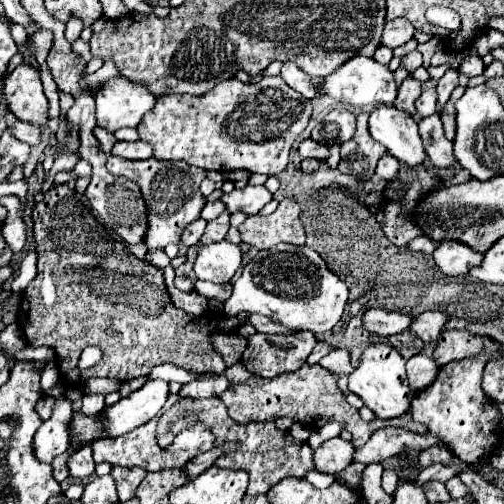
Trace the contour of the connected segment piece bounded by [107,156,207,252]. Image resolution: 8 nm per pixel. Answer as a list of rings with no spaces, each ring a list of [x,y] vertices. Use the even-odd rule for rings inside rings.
[[[109,156],[107,170],[115,176],[125,176],[139,184],[139,190],[147,206],[147,230],[143,236],[147,252],[161,250],[167,244],[179,244],[183,230],[201,216],[201,210],[207,204],[205,196],[201,204],[201,190],[199,190],[199,184],[205,178],[205,170],[197,166],[189,166],[185,162],[155,162],[155,158],[125,162],[123,158]]]

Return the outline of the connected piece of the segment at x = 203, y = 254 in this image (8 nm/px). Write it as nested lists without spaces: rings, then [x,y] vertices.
[[[221,240],[203,246],[195,262],[195,274],[199,280],[231,282],[239,266],[241,266],[241,248],[227,240]]]

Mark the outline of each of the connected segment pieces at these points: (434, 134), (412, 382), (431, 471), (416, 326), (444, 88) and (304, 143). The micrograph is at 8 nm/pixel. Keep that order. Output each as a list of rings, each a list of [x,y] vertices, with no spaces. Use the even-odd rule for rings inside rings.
[[[437,112],[429,118],[423,118],[419,122],[419,130],[421,130],[421,138],[425,142],[427,156],[431,158],[435,168],[443,170],[443,168],[455,168],[459,164],[453,154],[453,142],[449,142],[445,138],[441,118]]]
[[[415,354],[407,360],[407,378],[409,378],[409,386],[413,392],[423,390],[427,384],[433,382],[433,378],[437,376],[439,364],[435,364],[433,358],[425,356],[425,354]]]
[[[455,458],[453,464],[449,464],[449,466],[443,466],[443,464],[431,464],[431,466],[427,466],[425,470],[421,470],[421,474],[419,474],[419,478],[415,480],[415,484],[417,484],[417,486],[423,486],[423,484],[429,482],[429,480],[447,482],[447,480],[453,478],[461,468],[465,468],[465,464],[463,464],[459,458]]]
[[[423,312],[413,318],[409,330],[415,332],[423,342],[435,342],[443,324],[449,320],[447,314],[441,312]]]
[[[449,68],[449,70],[445,72],[445,76],[443,76],[443,78],[439,78],[439,82],[437,82],[439,108],[443,108],[443,106],[445,106],[445,102],[449,100],[451,92],[453,92],[453,88],[457,86],[457,76],[459,76],[459,72],[457,72],[457,70],[453,70],[453,68]]]
[[[311,138],[301,140],[297,152],[299,152],[301,158],[317,158],[317,160],[325,160],[327,154],[329,154],[327,152],[327,146],[323,146],[323,144],[319,144],[319,142],[311,140]]]

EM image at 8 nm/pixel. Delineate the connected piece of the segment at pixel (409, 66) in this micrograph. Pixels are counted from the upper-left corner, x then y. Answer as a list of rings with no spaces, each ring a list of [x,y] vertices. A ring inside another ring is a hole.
[[[413,50],[413,52],[409,52],[407,56],[403,56],[403,58],[401,58],[401,66],[403,66],[407,72],[413,72],[415,68],[419,68],[419,66],[421,66],[421,52],[419,52],[419,50]]]

